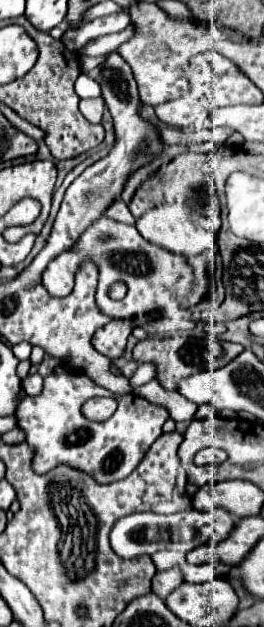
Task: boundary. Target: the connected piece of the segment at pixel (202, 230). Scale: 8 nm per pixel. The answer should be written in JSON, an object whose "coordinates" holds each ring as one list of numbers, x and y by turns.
{"coordinates":[[159,205,159,207,153,207,149,209,141,219,137,219,135,227,137,231,149,241,149,243,155,243,163,249,169,249,173,253,179,253,179,255,187,255,187,257,195,257,203,251,207,251,213,243,213,235,215,231,219,229,219,221,201,213,201,211,195,211,187,205]]}

